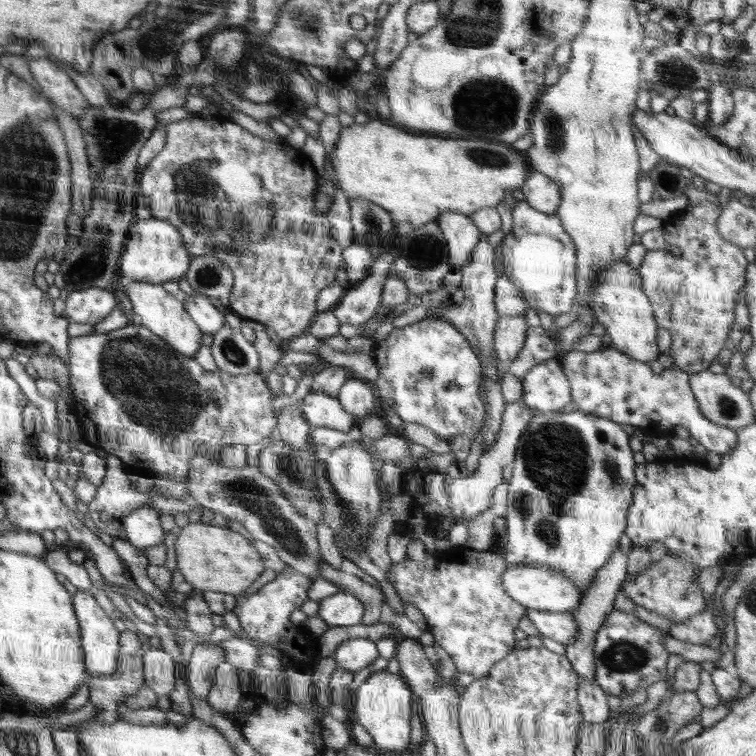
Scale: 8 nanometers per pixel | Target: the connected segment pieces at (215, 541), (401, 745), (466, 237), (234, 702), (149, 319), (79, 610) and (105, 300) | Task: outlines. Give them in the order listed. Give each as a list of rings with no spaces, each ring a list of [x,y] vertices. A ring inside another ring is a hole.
[[[189,523],[176,533],[176,570],[193,588],[240,596],[264,572],[262,557],[252,542],[228,527]]]
[[[386,669],[370,674],[356,691],[354,704],[354,722],[360,723],[371,735],[374,747],[389,754],[408,748],[412,741],[412,692],[405,679],[399,674],[392,674]]]
[[[448,210],[437,216],[435,222],[447,244],[448,264],[452,268],[461,268],[470,263],[475,246],[482,240],[482,233],[473,220],[469,216]]]
[[[226,662],[219,664],[215,670],[215,681],[209,690],[207,702],[224,718],[234,717],[245,696],[240,691],[238,673],[239,669]]]
[[[129,280],[127,295],[131,300],[133,314],[138,324],[148,327],[150,331],[163,338],[168,346],[178,353],[190,358],[194,357],[194,354],[203,344],[203,332],[189,317],[179,296],[168,294],[161,284],[132,280]]]
[[[77,590],[72,596],[72,606],[78,624],[80,625],[80,644],[83,652],[84,666],[91,677],[96,675],[111,675],[116,670],[119,632],[96,599],[86,590]]]
[[[85,288],[69,292],[65,305],[66,318],[70,322],[96,325],[118,308],[119,302],[110,288]]]

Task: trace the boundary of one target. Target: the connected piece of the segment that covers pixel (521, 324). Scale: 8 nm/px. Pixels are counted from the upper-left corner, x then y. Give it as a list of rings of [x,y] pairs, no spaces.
[[[525,313],[497,318],[493,336],[494,350],[504,366],[515,360],[519,350],[524,346],[526,335]]]

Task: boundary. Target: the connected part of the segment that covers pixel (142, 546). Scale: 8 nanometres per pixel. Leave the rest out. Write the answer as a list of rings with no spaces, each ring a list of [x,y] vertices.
[[[143,506],[134,510],[122,521],[123,528],[120,537],[130,541],[140,552],[160,544],[164,531],[160,527],[160,514],[154,508]]]

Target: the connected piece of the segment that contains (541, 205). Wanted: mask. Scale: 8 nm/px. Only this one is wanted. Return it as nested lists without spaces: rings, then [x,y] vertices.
[[[532,171],[520,190],[525,201],[540,212],[554,213],[561,201],[558,183],[541,172]]]

